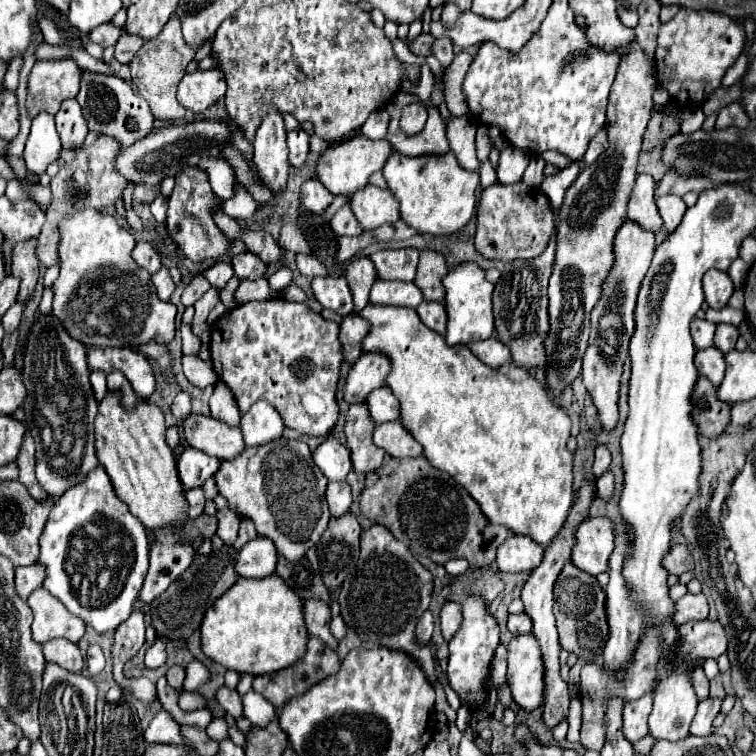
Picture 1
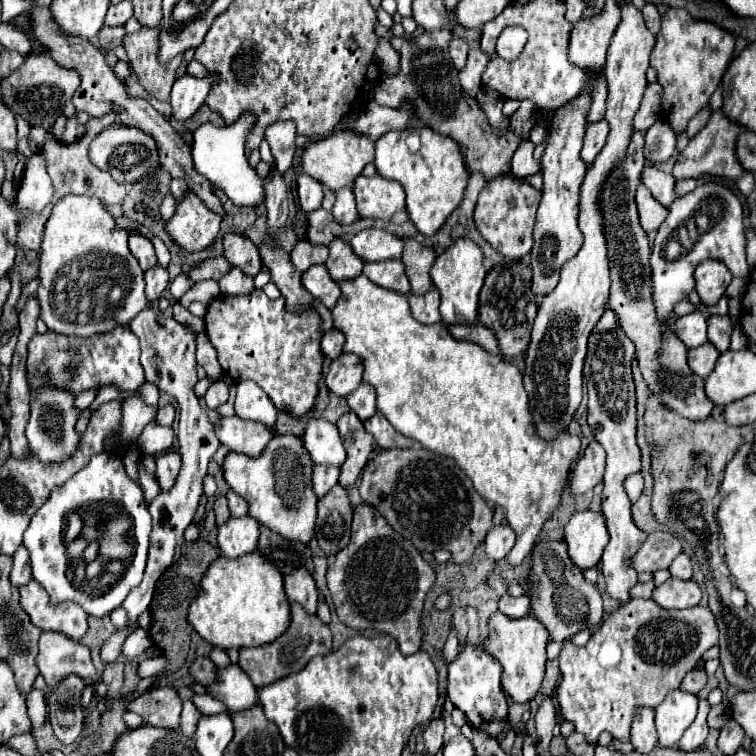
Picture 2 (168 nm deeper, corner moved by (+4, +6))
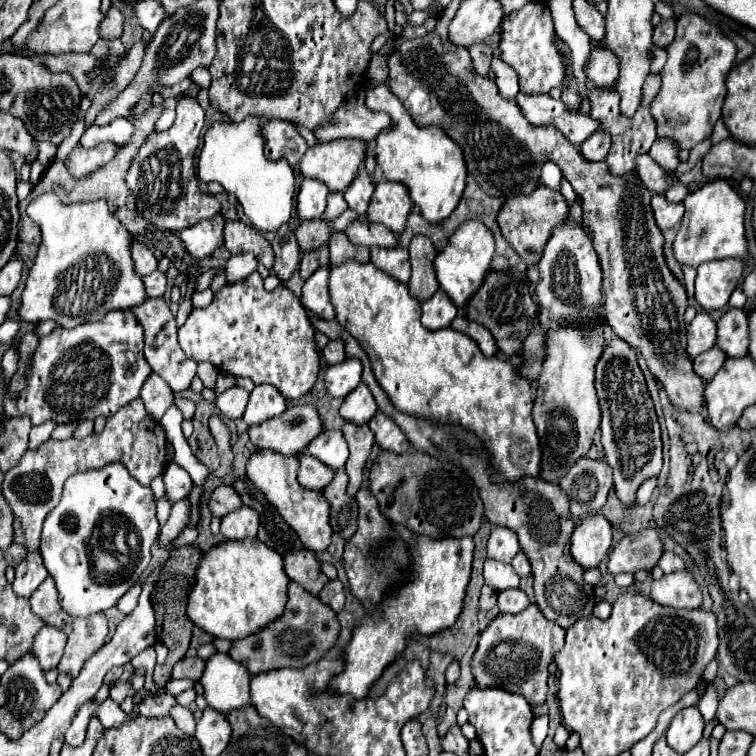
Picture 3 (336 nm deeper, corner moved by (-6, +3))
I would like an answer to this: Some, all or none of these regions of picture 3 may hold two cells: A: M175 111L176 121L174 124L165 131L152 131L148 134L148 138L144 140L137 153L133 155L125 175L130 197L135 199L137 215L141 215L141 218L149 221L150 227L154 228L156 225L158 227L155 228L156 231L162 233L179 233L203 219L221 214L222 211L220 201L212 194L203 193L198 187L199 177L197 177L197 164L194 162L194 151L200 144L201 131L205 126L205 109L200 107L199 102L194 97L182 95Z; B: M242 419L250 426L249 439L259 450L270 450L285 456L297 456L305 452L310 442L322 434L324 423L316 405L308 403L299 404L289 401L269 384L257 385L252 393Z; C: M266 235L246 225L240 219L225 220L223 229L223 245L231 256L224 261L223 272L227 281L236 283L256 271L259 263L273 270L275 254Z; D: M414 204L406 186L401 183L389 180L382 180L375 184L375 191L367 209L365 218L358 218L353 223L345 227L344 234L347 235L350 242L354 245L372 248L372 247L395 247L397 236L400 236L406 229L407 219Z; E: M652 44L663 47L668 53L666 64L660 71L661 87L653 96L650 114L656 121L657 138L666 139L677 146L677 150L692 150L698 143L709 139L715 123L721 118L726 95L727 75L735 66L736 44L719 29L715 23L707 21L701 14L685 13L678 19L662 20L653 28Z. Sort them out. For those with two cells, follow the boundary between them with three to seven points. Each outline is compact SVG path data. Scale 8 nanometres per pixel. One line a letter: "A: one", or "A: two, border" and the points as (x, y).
A: one
B: two, border (288, 403), (281, 413), (267, 418), (259, 424), (252, 424), (250, 426)
C: two, border (231, 254), (249, 252), (259, 262)
D: two, border (365, 218), (384, 224), (396, 236)
E: two, border (676, 19), (674, 21), (675, 34), (673, 40), (664, 47)

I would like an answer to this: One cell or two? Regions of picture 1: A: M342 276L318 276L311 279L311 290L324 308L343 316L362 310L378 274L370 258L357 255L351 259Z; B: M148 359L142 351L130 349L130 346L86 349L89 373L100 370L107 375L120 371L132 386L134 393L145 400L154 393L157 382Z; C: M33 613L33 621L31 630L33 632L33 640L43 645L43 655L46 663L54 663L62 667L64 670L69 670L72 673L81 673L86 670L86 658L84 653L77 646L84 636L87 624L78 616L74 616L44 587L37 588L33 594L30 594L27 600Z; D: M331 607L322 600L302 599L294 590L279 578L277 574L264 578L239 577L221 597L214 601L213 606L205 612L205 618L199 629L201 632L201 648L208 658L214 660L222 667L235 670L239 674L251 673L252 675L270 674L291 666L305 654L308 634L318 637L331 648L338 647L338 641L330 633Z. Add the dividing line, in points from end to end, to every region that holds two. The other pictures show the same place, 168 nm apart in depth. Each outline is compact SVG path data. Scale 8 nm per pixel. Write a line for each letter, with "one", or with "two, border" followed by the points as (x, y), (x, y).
A: two, border (343, 275), (352, 297), (353, 312)
B: one
C: two, border (76, 643), (65, 637), (59, 637), (50, 639), (43, 645)
D: two, border (303, 601), (301, 603), (303, 622), (309, 633)

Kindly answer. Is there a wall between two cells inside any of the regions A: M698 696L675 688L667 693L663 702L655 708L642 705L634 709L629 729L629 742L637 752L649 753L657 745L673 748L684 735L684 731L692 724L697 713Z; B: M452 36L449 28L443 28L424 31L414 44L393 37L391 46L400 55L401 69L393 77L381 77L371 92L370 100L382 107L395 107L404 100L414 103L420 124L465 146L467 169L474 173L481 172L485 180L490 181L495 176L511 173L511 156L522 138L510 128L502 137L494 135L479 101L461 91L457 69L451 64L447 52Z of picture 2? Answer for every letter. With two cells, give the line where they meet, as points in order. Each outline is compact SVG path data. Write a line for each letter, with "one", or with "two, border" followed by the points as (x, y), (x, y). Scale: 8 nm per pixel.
A: two, border (653, 708), (653, 721), (658, 744)
B: one

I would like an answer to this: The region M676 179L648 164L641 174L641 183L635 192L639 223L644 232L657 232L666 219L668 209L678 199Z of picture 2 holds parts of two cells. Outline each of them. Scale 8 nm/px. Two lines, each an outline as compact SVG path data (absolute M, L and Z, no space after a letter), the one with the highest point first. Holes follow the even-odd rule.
M648 164L644 167L644 171L641 174L641 183L645 184L652 196L666 209L670 209L674 200L678 199L674 176L657 170L655 166Z
M644 183L638 184L635 192L635 204L637 206L637 213L639 223L644 232L657 232L662 221L666 219L668 209L664 208L650 190L646 188Z

